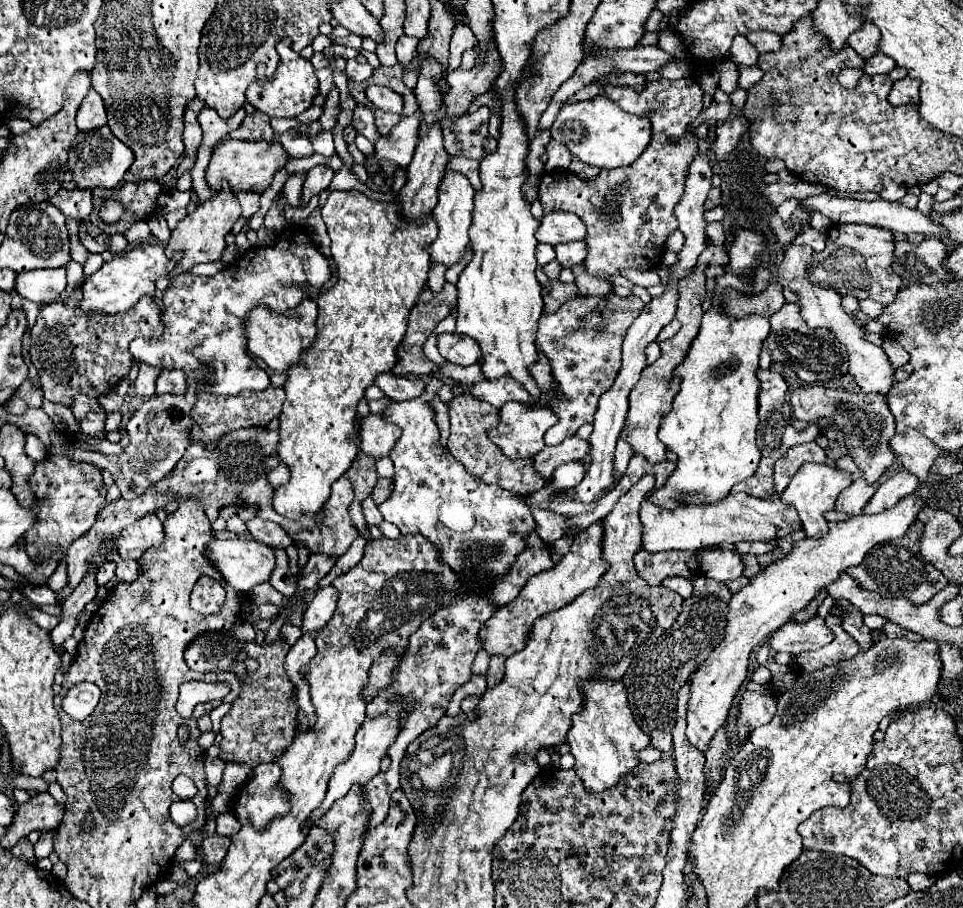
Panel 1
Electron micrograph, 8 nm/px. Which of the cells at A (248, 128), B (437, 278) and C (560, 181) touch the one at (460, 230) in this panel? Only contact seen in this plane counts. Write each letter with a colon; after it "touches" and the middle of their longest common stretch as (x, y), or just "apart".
A: apart
B: touches (439, 263)
C: apart

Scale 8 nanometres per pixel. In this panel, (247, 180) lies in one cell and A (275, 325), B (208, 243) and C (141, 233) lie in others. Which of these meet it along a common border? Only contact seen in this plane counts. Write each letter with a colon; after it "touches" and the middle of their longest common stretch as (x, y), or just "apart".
A: apart
B: touches (228, 187)
C: apart

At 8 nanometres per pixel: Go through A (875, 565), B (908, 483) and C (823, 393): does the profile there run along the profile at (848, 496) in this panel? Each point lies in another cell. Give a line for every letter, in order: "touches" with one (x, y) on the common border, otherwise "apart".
A: apart
B: touches (869, 499)
C: touches (869, 482)

